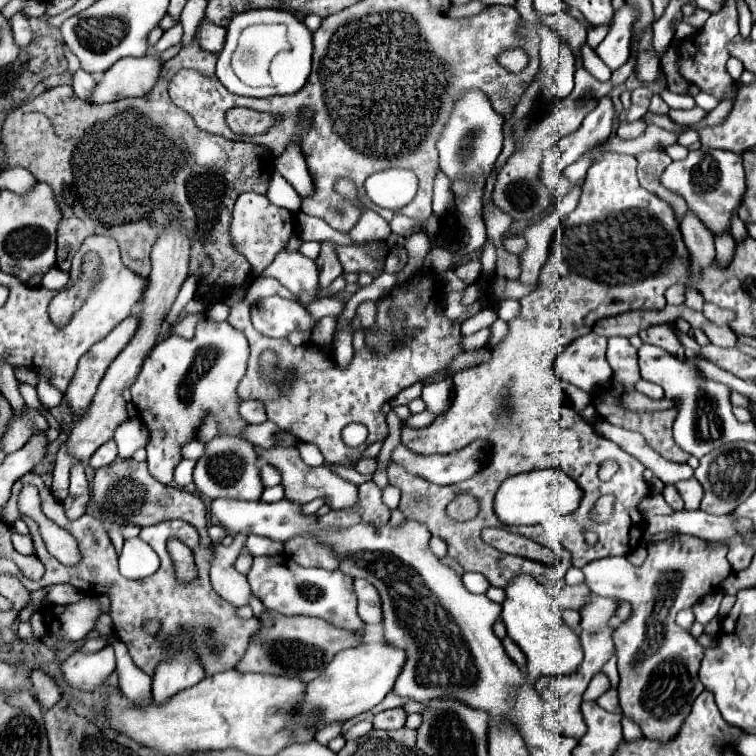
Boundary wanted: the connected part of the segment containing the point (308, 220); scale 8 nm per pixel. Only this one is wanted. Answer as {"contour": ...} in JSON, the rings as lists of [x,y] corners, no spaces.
{"contour":[[[302,212],[296,214],[296,220],[298,220],[298,229],[294,232],[294,236],[292,236],[286,247],[289,251],[298,250],[304,240],[316,240],[316,242],[332,240],[332,242],[338,242],[342,246],[356,244],[356,242],[352,242],[348,238],[348,234],[336,232],[334,228],[324,224],[324,220],[318,220],[316,217],[302,214]]]}

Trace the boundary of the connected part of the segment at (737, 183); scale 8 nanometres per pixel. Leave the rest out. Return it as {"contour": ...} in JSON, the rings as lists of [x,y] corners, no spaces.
{"contour":[[[700,146],[698,150],[690,150],[684,160],[672,162],[664,170],[662,184],[668,186],[668,190],[684,196],[688,208],[692,208],[692,212],[696,212],[704,220],[704,224],[708,224],[716,234],[730,228],[730,214],[740,206],[746,188],[742,158],[728,150]]]}

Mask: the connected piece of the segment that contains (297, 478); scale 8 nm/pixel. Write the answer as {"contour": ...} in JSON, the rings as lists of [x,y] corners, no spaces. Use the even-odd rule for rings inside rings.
{"contour":[[[256,446],[256,454],[258,458],[262,458],[264,462],[268,462],[270,466],[274,466],[280,474],[282,474],[282,486],[286,490],[286,498],[292,502],[300,502],[306,504],[310,502],[310,498],[326,498],[326,504],[332,510],[340,510],[340,508],[350,508],[352,504],[356,504],[356,496],[358,496],[358,486],[354,486],[352,482],[346,482],[342,478],[338,478],[336,474],[332,474],[326,466],[318,466],[318,468],[310,468],[302,462],[298,448],[290,446],[276,446],[276,448],[258,448]]]}

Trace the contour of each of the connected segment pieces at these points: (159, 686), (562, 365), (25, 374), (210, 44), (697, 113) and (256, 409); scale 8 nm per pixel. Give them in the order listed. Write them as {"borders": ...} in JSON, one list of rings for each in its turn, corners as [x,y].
{"borders":[[[[176,652],[176,656],[172,660],[166,660],[164,664],[160,664],[160,668],[156,668],[156,676],[152,676],[154,702],[166,704],[166,700],[170,700],[176,692],[198,684],[202,678],[204,678],[204,668],[200,668],[200,664],[196,664],[196,660],[192,660],[192,652]]],[[[590,332],[584,338],[572,340],[558,354],[554,370],[560,380],[568,380],[586,392],[594,392],[596,386],[602,386],[612,378],[612,368],[606,360],[606,338]]],[[[17,368],[14,370],[16,378],[26,384],[30,384],[31,386],[36,387],[38,384],[38,376],[37,374],[33,371],[30,370],[29,368]]],[[[202,20],[200,24],[200,46],[208,52],[214,52],[214,54],[220,54],[222,48],[224,48],[224,40],[226,40],[226,28],[220,28],[220,26],[212,26],[212,24],[206,24]]],[[[692,108],[692,110],[670,110],[668,112],[668,116],[672,118],[672,122],[676,120],[676,124],[684,124],[684,126],[688,126],[688,124],[696,124],[696,122],[700,122],[704,116],[706,116],[706,112],[702,110],[702,108]]],[[[246,400],[240,404],[240,416],[249,424],[261,424],[267,420],[264,404],[260,400]]]]}

